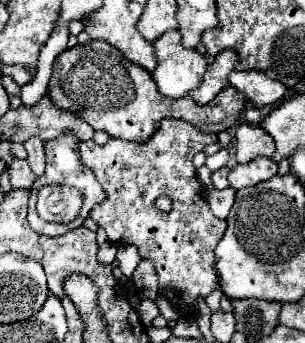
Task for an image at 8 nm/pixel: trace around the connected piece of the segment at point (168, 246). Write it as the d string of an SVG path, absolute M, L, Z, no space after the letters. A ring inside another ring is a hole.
M163 119L155 135L143 143L135 141L123 141L123 139L109 139L103 147L95 145L95 141L83 141L81 143L81 161L85 167L89 167L101 187L105 189L107 197L103 203L95 205L91 209L89 217L107 233L107 241L115 245L135 245L141 253L141 257L151 259L155 263L155 271L159 277L159 291L161 295L177 305L181 311L191 309L197 305L199 297L207 297L215 285L217 285L217 273L215 273L215 247L221 241L225 233L225 221L219 221L211 209L207 209L205 191L201 181L197 179L195 167L193 167L193 155L203 151L207 145L217 143L215 133L199 133L193 129L193 125L187 125L187 121L173 121ZM167 195L173 199L173 211L161 213L155 207L155 199Z

